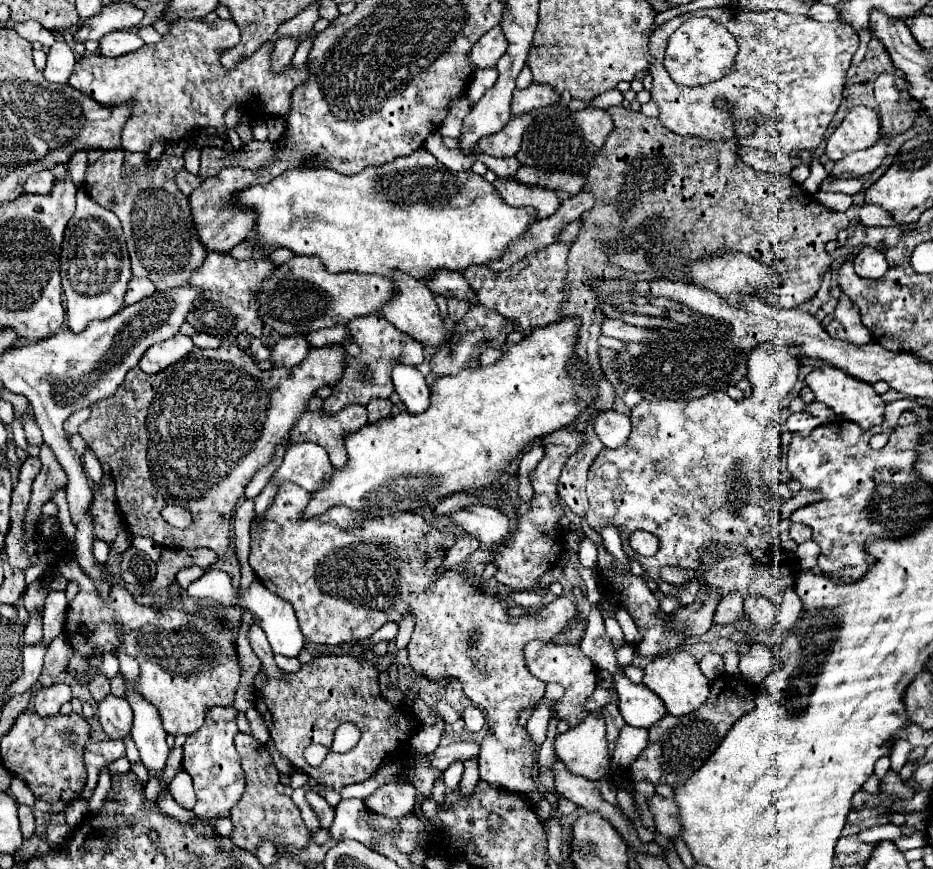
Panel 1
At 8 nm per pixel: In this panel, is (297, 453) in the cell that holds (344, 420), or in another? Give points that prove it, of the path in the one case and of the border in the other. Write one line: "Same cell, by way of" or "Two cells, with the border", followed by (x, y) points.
Two cells, with the border (291, 443), (299, 444), (309, 442), (321, 446), (328, 453), (330, 462), (333, 464), (333, 467), (335, 469)

